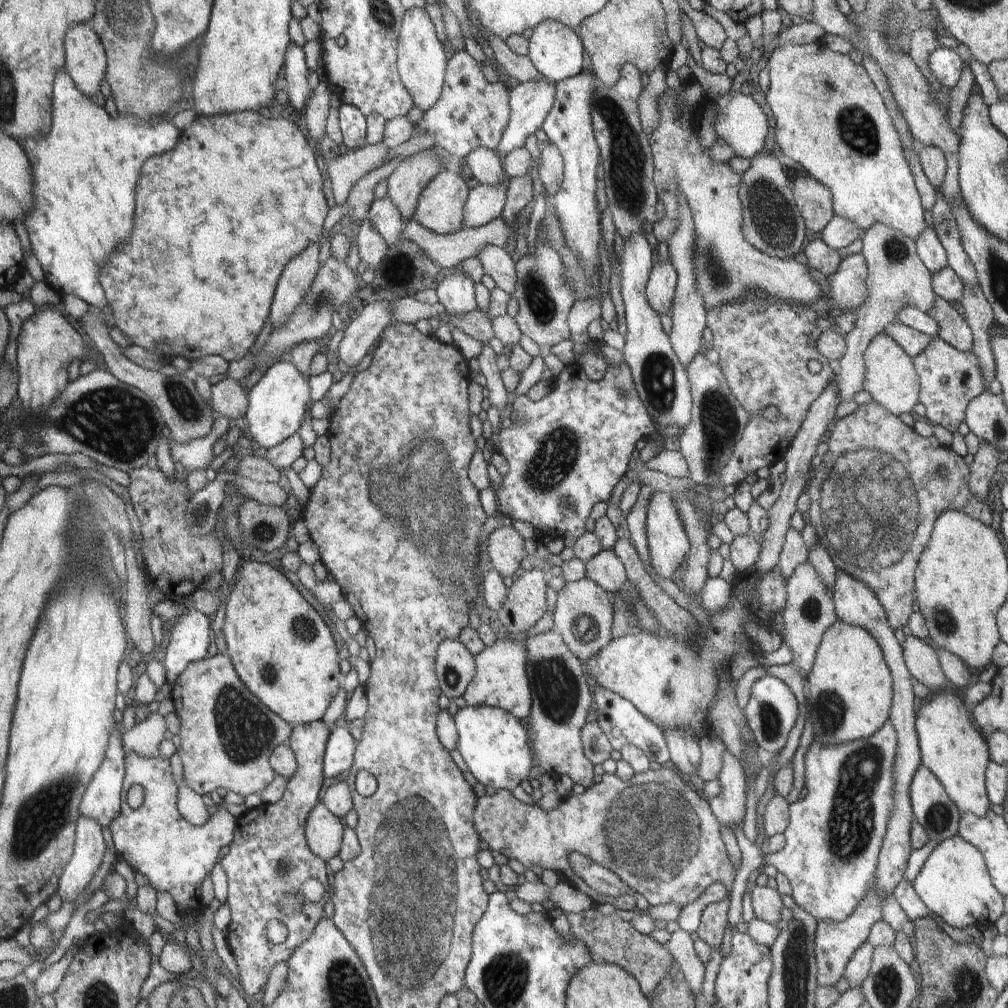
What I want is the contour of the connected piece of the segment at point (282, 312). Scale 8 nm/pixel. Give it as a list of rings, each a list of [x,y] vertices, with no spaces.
[[[319,242],[310,244],[302,254],[290,260],[290,264],[284,268],[280,276],[271,304],[269,319],[272,328],[278,328],[294,314],[294,310],[300,306],[304,294],[310,290],[318,268]]]

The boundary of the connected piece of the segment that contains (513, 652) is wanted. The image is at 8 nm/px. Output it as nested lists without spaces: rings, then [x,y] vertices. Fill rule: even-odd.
[[[546,612],[544,616],[526,634],[519,637],[512,637],[509,640],[497,640],[475,656],[476,674],[468,683],[463,694],[468,706],[489,706],[498,707],[510,712],[525,723],[531,713],[531,692],[526,676],[526,639],[532,638],[534,634],[544,634],[553,630],[553,614]]]

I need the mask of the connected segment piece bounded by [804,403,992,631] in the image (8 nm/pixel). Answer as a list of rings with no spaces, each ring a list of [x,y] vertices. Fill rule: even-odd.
[[[864,403],[856,412],[835,420],[824,440],[828,443],[827,454],[823,463],[811,471],[804,490],[811,502],[805,520],[816,529],[820,546],[827,549],[836,568],[866,584],[880,600],[890,628],[902,629],[913,613],[916,566],[938,516],[946,510],[962,510],[990,526],[988,502],[976,500],[970,492],[970,470],[962,456],[952,448],[933,447],[928,438],[918,435],[881,404]]]

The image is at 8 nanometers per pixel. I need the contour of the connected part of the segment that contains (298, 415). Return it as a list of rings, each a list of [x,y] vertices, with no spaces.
[[[290,359],[274,363],[249,391],[246,420],[255,443],[266,450],[297,434],[304,414],[310,408],[310,386]]]

